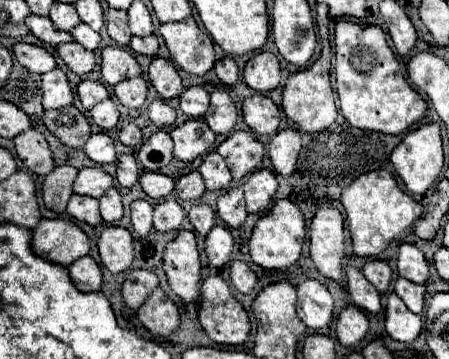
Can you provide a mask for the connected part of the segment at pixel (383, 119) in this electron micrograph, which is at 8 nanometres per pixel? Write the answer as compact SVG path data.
M338 20L334 28L336 46L336 90L344 118L362 130L382 134L404 134L426 112L422 96L410 88L400 72L400 64L390 50L380 26L364 26Z

